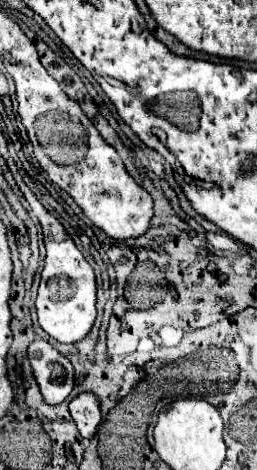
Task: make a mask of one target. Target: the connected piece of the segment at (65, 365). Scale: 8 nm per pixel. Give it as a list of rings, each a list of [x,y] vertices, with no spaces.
[[[33,340],[27,356],[43,400],[51,406],[61,404],[75,386],[70,361],[45,340]]]

